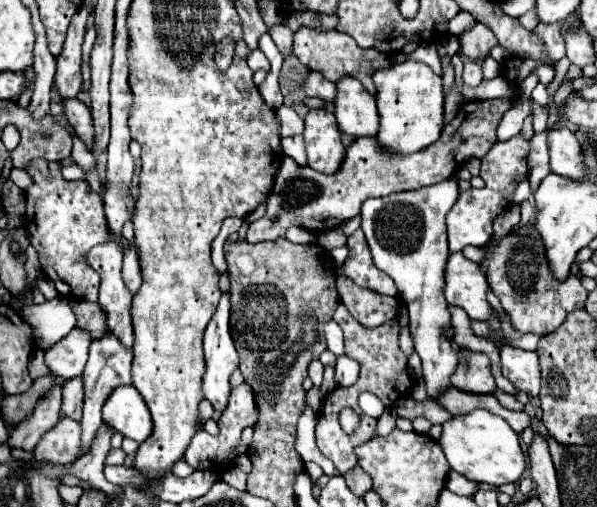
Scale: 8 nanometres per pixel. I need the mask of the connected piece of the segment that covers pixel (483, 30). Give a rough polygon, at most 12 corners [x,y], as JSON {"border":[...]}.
{"border":[[481,22],[459,36],[469,60],[485,60],[497,46],[495,34]]}

